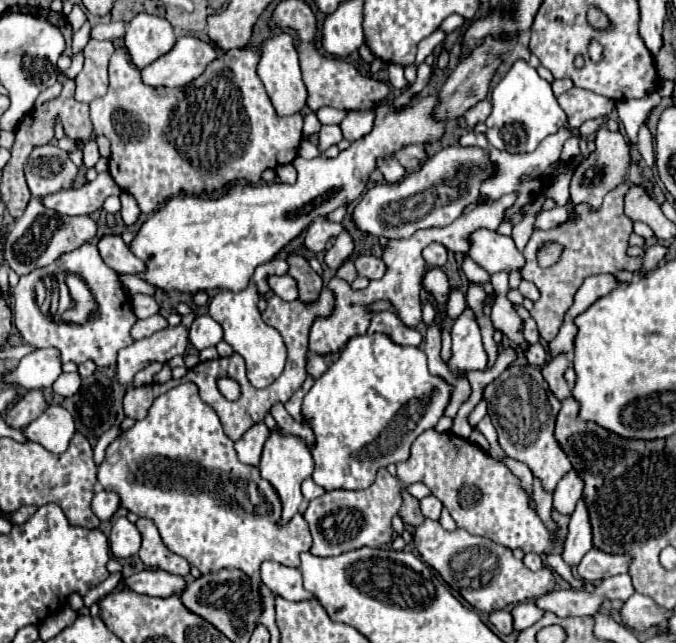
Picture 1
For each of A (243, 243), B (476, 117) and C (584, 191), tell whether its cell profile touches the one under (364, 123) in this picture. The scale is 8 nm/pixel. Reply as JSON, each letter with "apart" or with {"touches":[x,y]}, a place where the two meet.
{"A":{"touches":[368,131]},"B":"apart","C":"apart"}

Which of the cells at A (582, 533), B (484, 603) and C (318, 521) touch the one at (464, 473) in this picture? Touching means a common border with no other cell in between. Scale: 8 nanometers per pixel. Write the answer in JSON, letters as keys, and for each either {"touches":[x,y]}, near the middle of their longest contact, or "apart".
{"A":{"touches":[565,534]},"B":{"touches":[485,537]},"C":{"touches":[400,481]}}

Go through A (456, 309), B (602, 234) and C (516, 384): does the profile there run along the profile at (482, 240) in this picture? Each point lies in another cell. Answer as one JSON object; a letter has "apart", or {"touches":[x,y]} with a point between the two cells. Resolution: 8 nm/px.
{"A":"apart","B":{"touches":[524,260]},"C":"apart"}

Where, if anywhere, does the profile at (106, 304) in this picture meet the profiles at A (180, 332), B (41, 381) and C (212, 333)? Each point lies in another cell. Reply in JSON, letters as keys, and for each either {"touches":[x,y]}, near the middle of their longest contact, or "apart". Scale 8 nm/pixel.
{"A":{"touches":[119,350]},"B":{"touches":[55,349]},"C":"apart"}

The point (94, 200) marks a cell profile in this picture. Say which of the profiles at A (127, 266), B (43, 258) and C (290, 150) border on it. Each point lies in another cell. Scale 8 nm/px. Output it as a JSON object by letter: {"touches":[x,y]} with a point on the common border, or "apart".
{"A":"apart","B":{"touches":[60,212]},"C":{"touches":[114,181]}}

